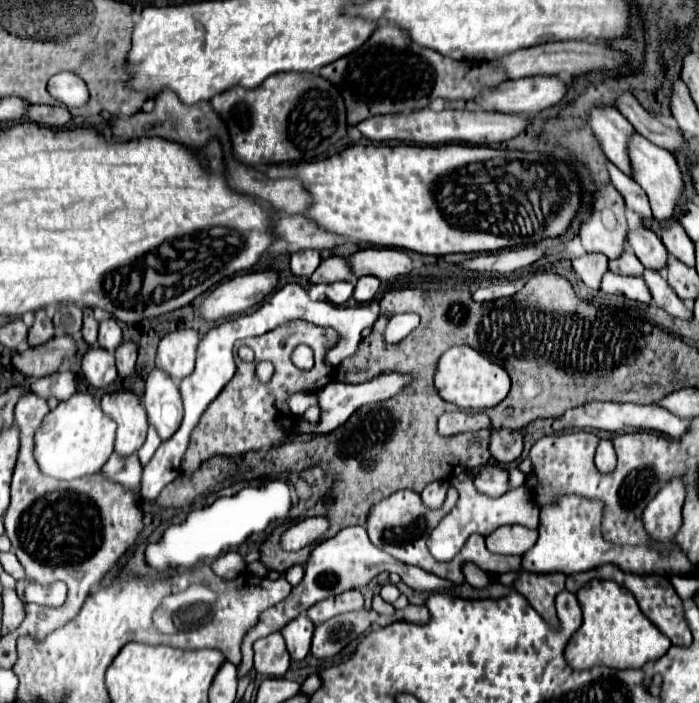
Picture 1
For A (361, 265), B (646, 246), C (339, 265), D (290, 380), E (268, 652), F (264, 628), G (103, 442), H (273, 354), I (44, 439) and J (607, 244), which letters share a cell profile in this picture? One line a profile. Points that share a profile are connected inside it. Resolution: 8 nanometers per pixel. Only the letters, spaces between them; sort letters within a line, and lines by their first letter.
A
B
C
D H
E
F
G I
J

